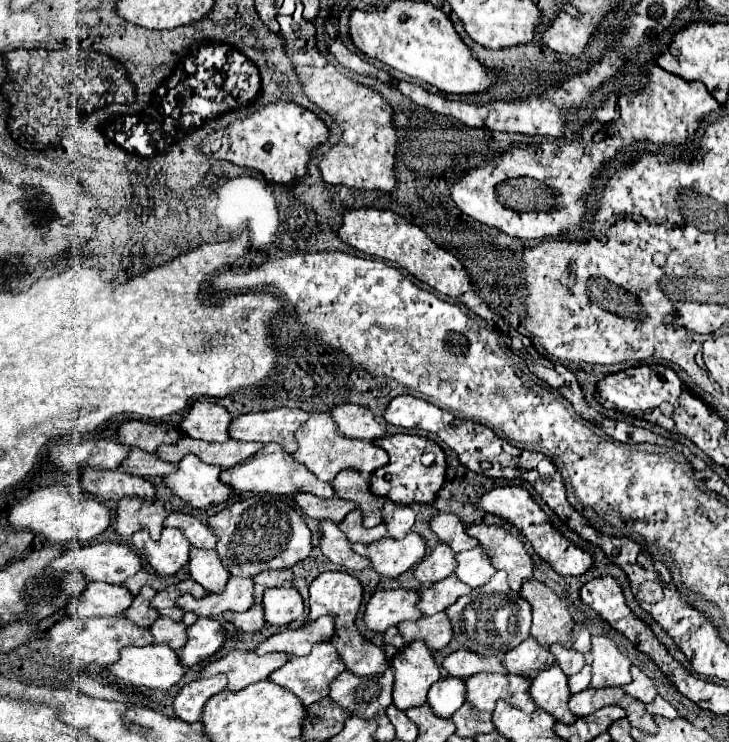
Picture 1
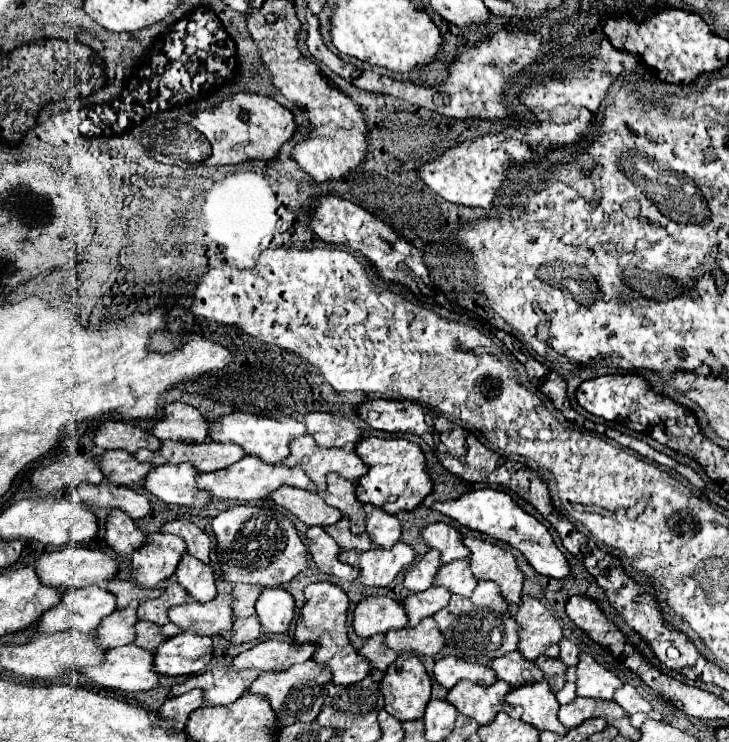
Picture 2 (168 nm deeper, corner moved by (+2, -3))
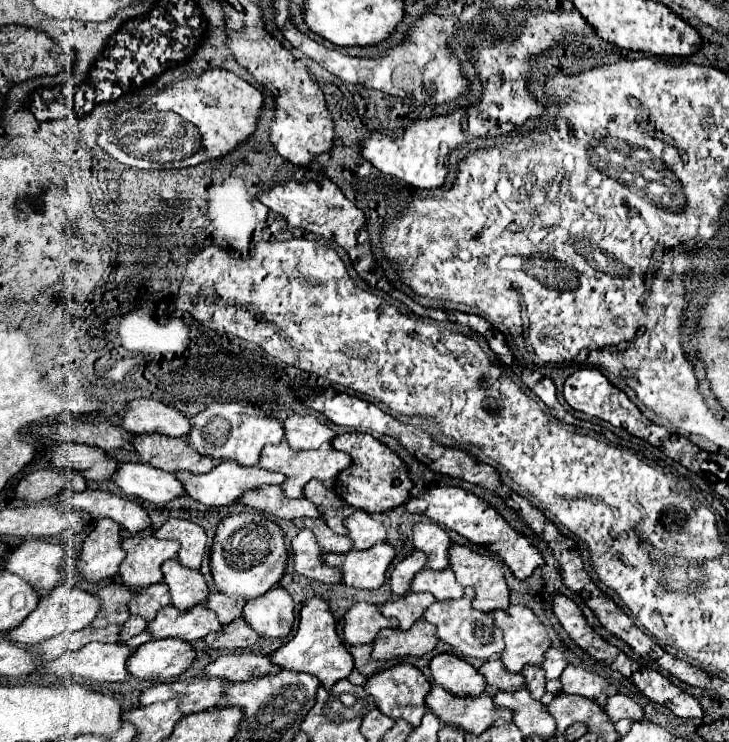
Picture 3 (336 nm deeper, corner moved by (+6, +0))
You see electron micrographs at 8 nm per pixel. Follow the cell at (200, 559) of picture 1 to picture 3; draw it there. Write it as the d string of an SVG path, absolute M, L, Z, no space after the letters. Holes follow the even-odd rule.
M170 559L164 561L162 573L164 573L164 583L168 585L172 595L172 605L178 611L192 609L194 605L202 605L206 601L208 585L200 571L186 569L176 559Z

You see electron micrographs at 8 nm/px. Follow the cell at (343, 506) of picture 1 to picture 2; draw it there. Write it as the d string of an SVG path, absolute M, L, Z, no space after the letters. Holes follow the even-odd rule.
M282 486L270 498L308 526L332 526L342 518L342 512L338 512L338 508L326 506L322 496L314 492Z

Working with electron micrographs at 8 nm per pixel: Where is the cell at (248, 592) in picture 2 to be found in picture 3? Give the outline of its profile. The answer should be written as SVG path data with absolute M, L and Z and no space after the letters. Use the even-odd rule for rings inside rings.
M212 593L206 601L206 607L218 615L220 625L228 625L230 621L242 615L244 603L246 601L230 601L230 597L226 597L224 593Z

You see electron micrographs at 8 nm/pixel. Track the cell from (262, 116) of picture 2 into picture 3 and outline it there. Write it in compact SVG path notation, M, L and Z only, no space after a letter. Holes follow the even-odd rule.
M206 69L204 73L176 79L144 101L148 109L156 109L156 103L168 103L168 111L190 121L200 131L202 149L210 159L218 159L254 133L262 109L262 93L226 69Z

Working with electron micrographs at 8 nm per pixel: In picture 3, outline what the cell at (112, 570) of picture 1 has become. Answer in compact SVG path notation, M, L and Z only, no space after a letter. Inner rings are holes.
M42 539L24 541L8 555L4 569L20 575L34 591L44 595L62 581L64 547Z

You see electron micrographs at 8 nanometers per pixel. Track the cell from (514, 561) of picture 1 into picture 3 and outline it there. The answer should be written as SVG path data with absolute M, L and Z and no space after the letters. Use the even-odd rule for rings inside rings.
M452 545L448 549L448 559L448 567L454 571L456 581L462 587L474 587L474 609L488 613L508 607L508 585L502 567L494 557L472 551L464 545Z

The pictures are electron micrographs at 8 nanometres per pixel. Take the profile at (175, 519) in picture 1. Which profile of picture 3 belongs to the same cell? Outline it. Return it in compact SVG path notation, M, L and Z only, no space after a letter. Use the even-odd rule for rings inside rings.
M168 519L154 535L158 539L180 541L176 559L188 569L200 569L202 555L206 549L206 533L200 525L184 519Z

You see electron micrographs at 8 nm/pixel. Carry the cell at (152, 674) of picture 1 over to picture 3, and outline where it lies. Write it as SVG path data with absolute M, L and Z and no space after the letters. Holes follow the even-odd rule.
M88 643L78 651L66 651L58 659L46 663L46 673L52 677L82 677L94 681L126 681L130 677L126 669L126 659L130 657L130 647L118 643Z

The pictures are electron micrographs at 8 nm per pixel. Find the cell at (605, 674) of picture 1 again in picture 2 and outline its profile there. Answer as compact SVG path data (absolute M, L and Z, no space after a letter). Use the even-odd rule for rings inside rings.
M580 654L580 662L578 662L578 696L588 696L588 698L602 698L602 700L610 700L614 690L620 688L624 682L610 672L608 668L604 668L602 664L598 664L590 654Z

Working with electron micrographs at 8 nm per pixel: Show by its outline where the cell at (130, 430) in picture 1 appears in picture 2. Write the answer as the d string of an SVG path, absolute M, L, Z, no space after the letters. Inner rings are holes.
M104 422L94 436L94 444L102 450L128 450L130 454L136 454L140 448L158 450L162 446L162 440L158 440L152 432L140 430L138 426L130 422Z

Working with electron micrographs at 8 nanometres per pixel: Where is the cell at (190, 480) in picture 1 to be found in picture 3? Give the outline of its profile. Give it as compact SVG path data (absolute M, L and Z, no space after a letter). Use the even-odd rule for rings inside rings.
M120 463L112 481L124 495L152 503L166 503L184 495L182 483L174 473L166 473L144 463Z

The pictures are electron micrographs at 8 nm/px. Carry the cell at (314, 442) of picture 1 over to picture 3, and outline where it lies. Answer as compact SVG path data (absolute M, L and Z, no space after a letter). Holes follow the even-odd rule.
M286 441L278 443L278 445L266 445L262 449L262 457L258 461L258 467L268 469L268 471L278 471L286 477L286 481L282 483L282 491L286 497L294 497L300 499L302 497L302 489L310 479L318 479L324 485L334 485L338 473L342 469L346 469L350 465L350 457L342 451L334 451L332 447L322 447L316 451L302 451L302 453L294 453L294 449L290 449L290 445L286 445Z

